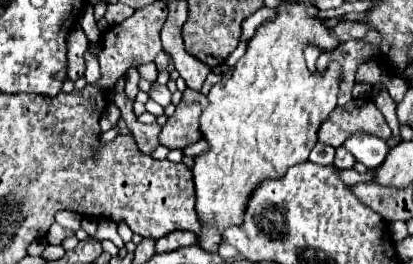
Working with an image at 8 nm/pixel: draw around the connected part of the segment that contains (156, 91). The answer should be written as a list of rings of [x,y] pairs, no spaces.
[[[154,82],[154,86],[152,86],[152,90],[148,92],[148,96],[150,96],[152,100],[156,100],[158,104],[162,104],[162,106],[168,106],[168,104],[172,102],[172,92],[170,92],[166,86],[160,86],[158,82]]]

